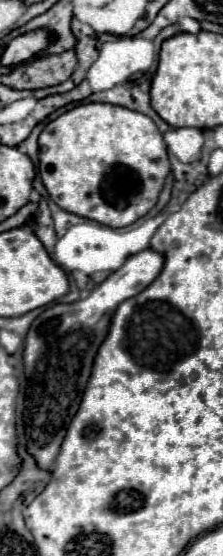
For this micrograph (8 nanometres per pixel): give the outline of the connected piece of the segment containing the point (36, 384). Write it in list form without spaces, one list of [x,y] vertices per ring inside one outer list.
[[[145,249],[129,257],[123,267],[111,273],[101,285],[97,285],[89,293],[89,297],[67,305],[53,303],[33,321],[25,337],[23,351],[23,365],[27,377],[23,423],[27,453],[33,455],[39,469],[51,469],[55,463],[55,457],[61,449],[61,441],[69,427],[65,423],[69,423],[79,409],[95,353],[107,335],[113,311],[121,301],[141,293],[141,289],[145,289],[157,277],[161,265],[161,253]]]

